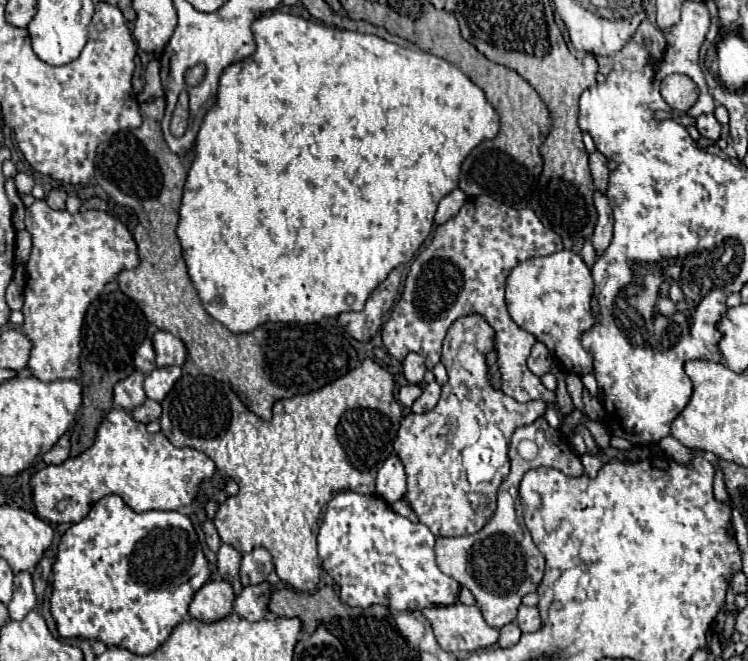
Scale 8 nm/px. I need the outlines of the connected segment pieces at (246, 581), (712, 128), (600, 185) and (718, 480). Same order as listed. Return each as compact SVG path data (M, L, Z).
M259 547L259 549L253 549L251 553L245 553L243 555L243 561L241 561L241 585L259 585L263 581L267 581L269 573L273 571L273 563L271 563L271 555L267 549Z
M699 115L695 127L701 133L701 137L705 137L705 139L717 141L721 137L721 125L715 119L715 115Z
M593 151L589 155L589 167L591 167L591 177L593 177L595 187L605 193L605 189L607 189L607 177L609 177L605 155L601 155L599 151Z
M717 471L715 473L715 481L713 481L713 495L717 501L725 503L725 505L731 505L731 499L729 499L729 493L725 489L725 483L723 483L723 473Z

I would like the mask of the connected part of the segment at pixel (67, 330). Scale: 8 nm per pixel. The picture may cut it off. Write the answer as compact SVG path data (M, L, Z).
M43 199L25 211L25 227L33 237L33 251L27 261L27 285L23 303L23 333L31 341L29 367L41 381L81 379L81 327L87 307L103 293L105 283L113 281L123 269L139 265L137 245L129 227L103 211L71 215L53 211Z

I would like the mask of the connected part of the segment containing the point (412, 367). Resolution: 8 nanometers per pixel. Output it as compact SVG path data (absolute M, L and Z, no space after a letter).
M409 353L403 361L403 375L413 385L421 383L423 375L425 375L425 359L417 353Z

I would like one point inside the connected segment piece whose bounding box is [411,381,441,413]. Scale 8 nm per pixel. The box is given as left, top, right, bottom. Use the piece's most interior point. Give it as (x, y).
(431, 391)

